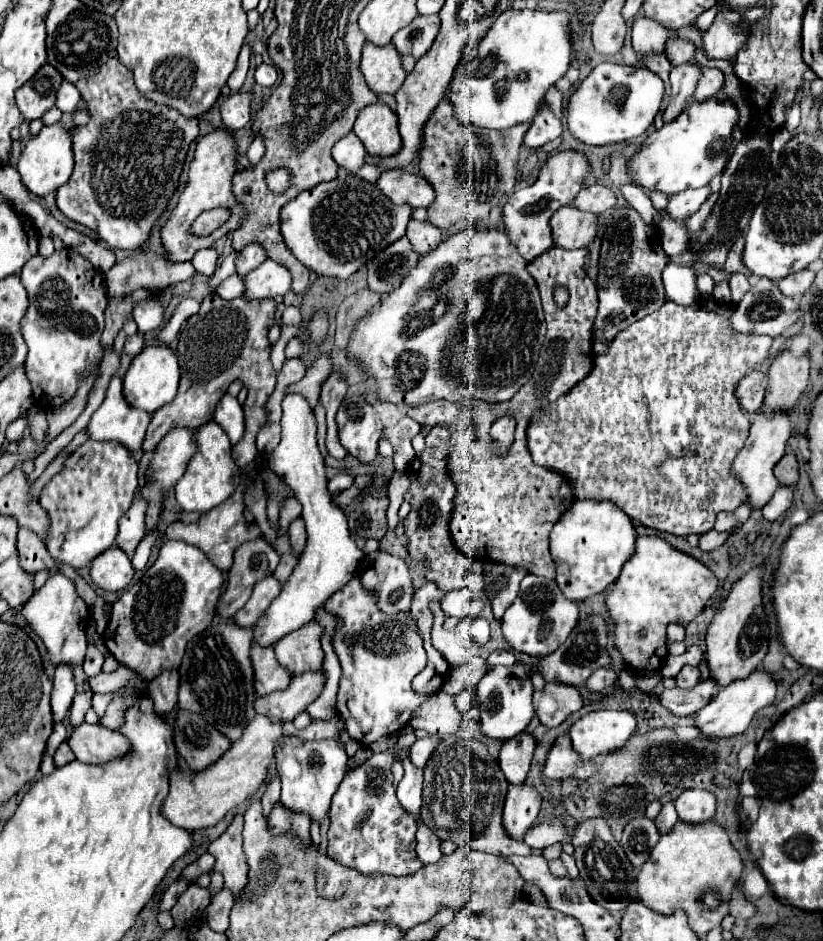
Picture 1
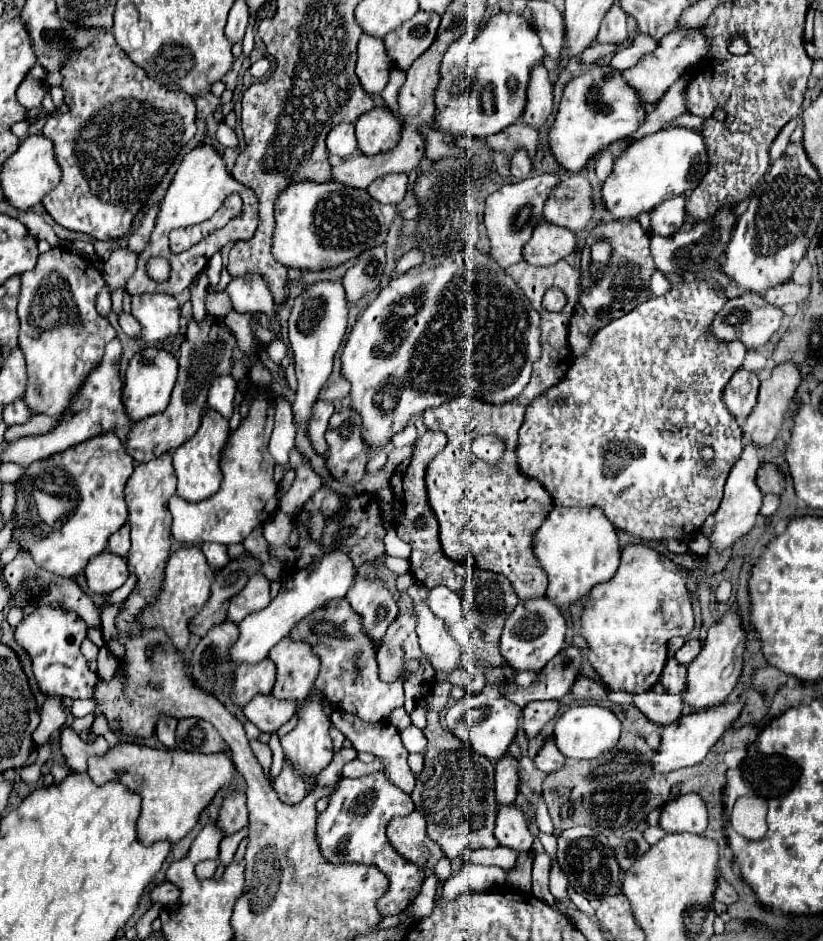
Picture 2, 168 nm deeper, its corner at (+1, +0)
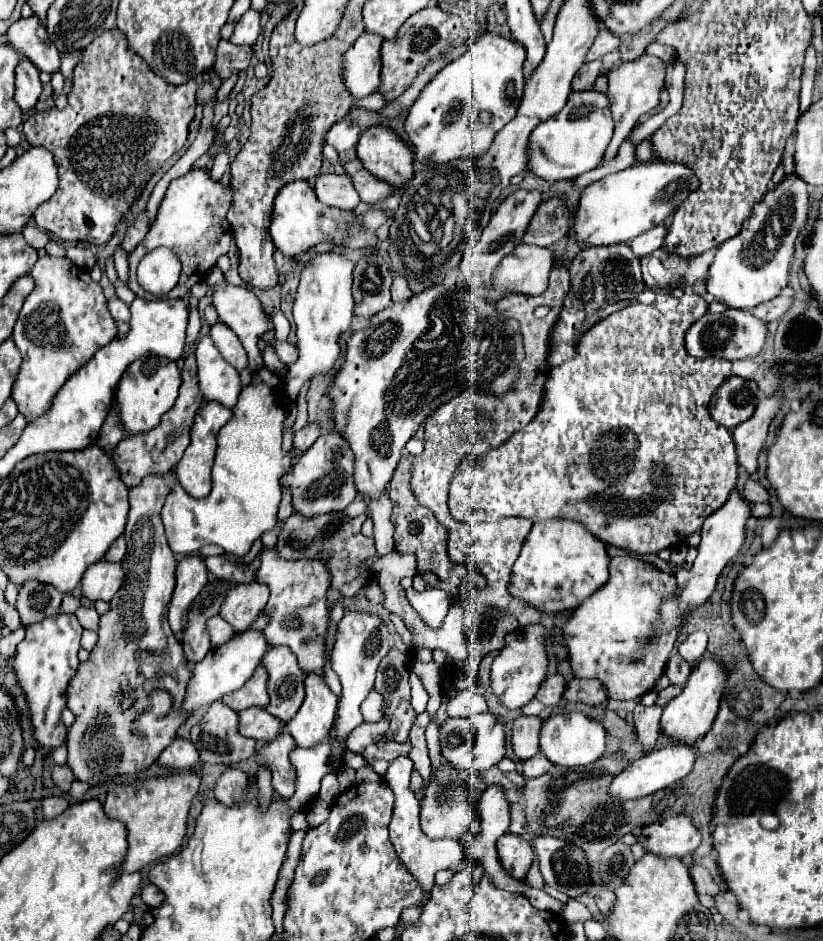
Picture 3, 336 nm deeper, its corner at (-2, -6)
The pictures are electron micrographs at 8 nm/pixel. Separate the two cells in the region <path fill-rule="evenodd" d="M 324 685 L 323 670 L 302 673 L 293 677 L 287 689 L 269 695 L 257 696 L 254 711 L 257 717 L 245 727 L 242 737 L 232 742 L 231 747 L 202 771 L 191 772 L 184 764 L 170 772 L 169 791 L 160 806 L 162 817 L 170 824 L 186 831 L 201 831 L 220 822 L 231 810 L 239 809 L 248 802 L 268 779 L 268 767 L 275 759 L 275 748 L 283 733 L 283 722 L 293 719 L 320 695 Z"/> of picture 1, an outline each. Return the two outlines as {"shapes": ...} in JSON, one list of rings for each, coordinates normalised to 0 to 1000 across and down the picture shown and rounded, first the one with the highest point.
{"shapes":[[[[392,712],[367,715],[354,721],[349,732],[312,740],[309,744],[309,756],[312,760],[329,763],[332,767],[355,767],[362,758],[371,756],[389,739],[392,728]]],[[[312,760],[298,773],[294,783],[245,819],[232,820],[224,812],[207,820],[205,841],[194,857],[197,868],[207,876],[226,883],[244,883],[267,874],[281,861],[290,860],[301,852],[326,828],[326,815],[334,807],[334,795],[344,779],[344,767],[332,767],[322,760]]]]}

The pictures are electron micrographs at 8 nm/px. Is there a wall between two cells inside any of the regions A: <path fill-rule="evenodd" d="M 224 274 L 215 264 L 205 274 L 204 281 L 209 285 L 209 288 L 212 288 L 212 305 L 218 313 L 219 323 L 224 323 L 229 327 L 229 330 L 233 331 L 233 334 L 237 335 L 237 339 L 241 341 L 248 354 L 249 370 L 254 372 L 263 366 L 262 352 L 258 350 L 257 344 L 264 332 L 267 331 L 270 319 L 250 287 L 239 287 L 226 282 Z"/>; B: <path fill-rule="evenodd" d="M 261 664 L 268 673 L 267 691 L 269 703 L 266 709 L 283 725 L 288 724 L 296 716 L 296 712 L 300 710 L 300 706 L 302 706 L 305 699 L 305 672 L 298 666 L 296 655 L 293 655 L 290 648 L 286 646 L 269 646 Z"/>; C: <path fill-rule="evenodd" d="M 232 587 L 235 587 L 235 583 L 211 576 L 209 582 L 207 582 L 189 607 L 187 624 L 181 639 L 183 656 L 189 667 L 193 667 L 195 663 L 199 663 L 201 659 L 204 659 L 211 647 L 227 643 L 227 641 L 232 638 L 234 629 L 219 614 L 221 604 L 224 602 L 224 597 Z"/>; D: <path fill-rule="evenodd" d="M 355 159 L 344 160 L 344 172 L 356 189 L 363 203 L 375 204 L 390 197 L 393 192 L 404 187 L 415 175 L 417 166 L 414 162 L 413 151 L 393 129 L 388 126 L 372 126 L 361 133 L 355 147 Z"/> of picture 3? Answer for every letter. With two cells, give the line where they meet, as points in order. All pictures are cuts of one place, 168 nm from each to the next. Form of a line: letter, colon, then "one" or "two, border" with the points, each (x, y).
A: one
B: one
C: two, border (219, 614), (214, 614), (206, 622), (210, 643), (213, 646)
D: two, border (356, 158), (379, 180), (389, 185), (393, 191)

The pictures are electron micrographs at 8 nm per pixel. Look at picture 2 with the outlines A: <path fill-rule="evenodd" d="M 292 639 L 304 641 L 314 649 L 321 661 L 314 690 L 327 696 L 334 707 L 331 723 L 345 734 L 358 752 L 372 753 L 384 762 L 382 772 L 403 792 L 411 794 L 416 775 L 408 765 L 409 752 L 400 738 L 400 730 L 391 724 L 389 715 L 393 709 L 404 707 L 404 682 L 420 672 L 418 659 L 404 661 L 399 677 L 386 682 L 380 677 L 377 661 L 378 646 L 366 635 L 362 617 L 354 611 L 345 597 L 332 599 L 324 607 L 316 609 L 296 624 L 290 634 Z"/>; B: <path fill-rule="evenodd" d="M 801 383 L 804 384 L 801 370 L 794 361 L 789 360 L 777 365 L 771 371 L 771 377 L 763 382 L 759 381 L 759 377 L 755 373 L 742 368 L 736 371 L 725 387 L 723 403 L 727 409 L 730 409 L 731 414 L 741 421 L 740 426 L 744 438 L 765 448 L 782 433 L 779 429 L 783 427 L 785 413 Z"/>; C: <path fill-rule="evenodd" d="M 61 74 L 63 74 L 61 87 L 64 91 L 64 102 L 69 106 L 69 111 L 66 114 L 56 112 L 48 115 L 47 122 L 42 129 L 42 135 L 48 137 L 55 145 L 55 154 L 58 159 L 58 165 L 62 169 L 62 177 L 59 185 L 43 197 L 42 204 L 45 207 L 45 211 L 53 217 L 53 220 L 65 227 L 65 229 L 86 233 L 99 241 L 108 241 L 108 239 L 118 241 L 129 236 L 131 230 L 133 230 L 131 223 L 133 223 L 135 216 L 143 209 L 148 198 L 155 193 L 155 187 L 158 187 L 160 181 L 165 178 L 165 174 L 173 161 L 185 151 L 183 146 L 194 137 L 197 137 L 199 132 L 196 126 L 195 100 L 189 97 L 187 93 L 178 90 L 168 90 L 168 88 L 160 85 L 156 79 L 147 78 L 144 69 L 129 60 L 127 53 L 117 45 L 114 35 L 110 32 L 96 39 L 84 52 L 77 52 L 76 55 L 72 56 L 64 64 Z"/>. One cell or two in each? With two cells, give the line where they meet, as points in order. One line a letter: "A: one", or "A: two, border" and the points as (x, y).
A: two, border (334, 710), (351, 712), (366, 723), (388, 722)
B: two, border (760, 382), (756, 403), (749, 414), (741, 421)
C: one

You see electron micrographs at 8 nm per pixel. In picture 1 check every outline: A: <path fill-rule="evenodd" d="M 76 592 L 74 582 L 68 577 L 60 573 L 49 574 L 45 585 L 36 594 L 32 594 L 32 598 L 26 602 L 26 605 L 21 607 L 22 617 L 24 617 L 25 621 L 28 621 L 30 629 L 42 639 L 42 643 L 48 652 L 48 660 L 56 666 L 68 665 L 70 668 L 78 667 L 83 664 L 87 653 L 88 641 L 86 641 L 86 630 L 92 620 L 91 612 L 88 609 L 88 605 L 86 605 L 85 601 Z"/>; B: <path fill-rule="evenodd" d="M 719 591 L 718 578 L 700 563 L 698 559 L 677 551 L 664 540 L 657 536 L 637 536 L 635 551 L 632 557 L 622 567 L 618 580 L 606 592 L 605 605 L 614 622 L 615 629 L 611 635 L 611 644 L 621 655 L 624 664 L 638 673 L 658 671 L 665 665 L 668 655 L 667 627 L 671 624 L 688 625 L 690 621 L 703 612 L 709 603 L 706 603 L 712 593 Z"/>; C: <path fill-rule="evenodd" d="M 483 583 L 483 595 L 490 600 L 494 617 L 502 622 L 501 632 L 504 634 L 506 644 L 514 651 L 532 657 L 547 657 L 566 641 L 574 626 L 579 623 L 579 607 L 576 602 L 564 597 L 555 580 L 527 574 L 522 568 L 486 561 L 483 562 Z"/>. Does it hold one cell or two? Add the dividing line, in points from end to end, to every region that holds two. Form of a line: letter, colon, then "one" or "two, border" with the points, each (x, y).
A: one
B: one
C: two, border (527, 574), (519, 582), (518, 592), (505, 609), (501, 620)

